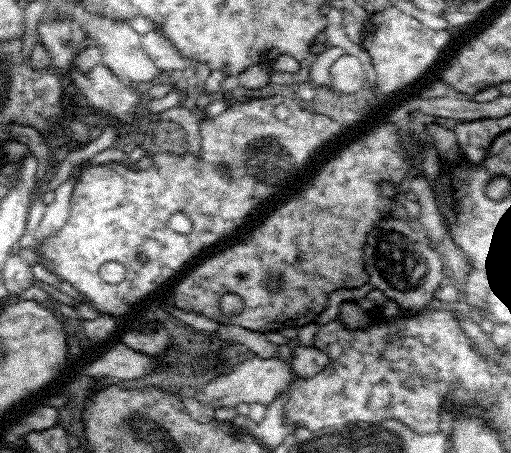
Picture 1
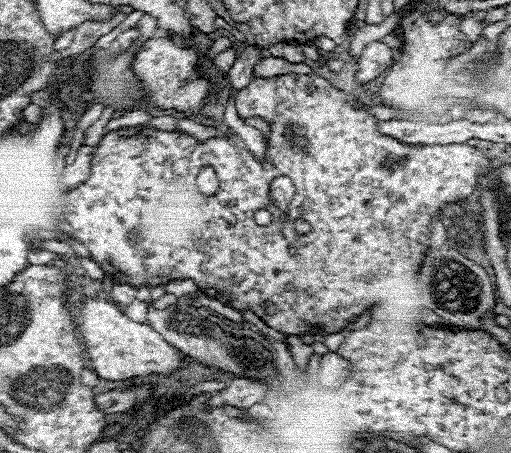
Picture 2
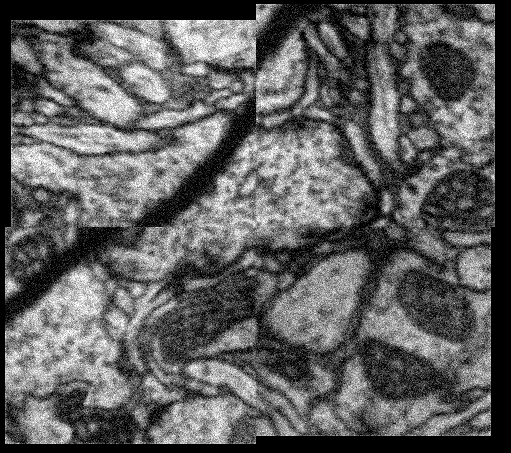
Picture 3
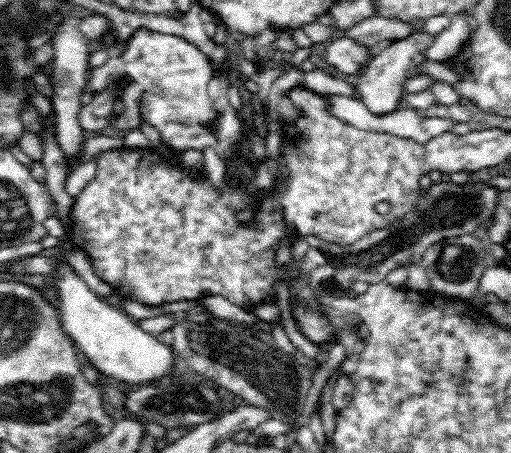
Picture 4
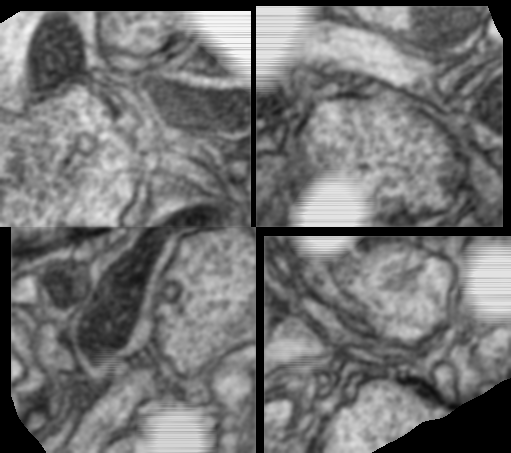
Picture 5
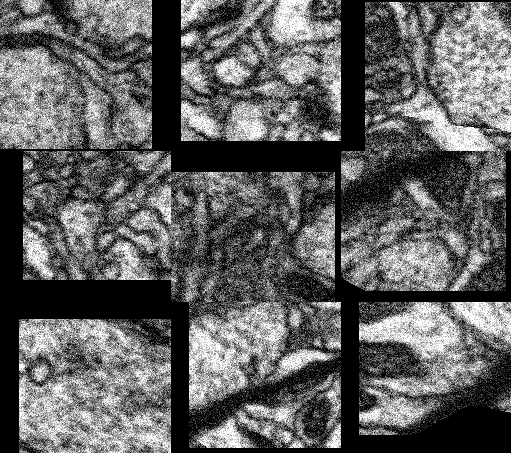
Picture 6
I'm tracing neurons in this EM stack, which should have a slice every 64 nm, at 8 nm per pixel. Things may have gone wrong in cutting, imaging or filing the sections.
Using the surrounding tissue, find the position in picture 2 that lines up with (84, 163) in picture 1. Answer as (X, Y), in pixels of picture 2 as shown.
(111, 127)

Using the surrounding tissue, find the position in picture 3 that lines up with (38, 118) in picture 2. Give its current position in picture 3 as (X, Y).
(394, 112)

